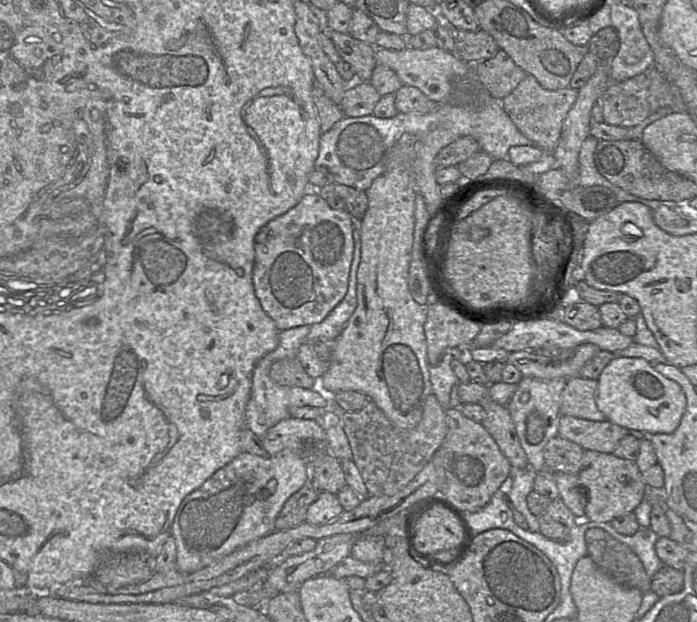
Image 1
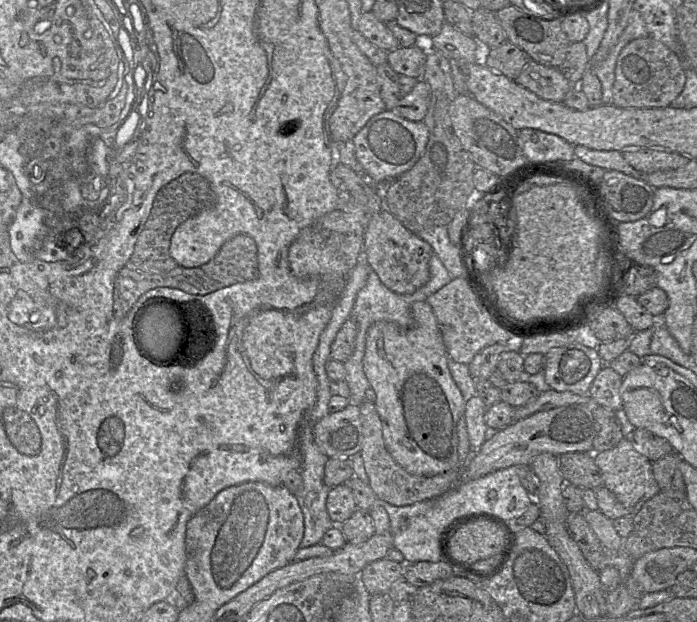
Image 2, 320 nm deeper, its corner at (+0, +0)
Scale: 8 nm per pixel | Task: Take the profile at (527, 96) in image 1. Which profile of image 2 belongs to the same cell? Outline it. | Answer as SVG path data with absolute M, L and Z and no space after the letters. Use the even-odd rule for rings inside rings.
M531 60L514 81L538 97L557 103L564 101L573 86L558 68L547 67Z

